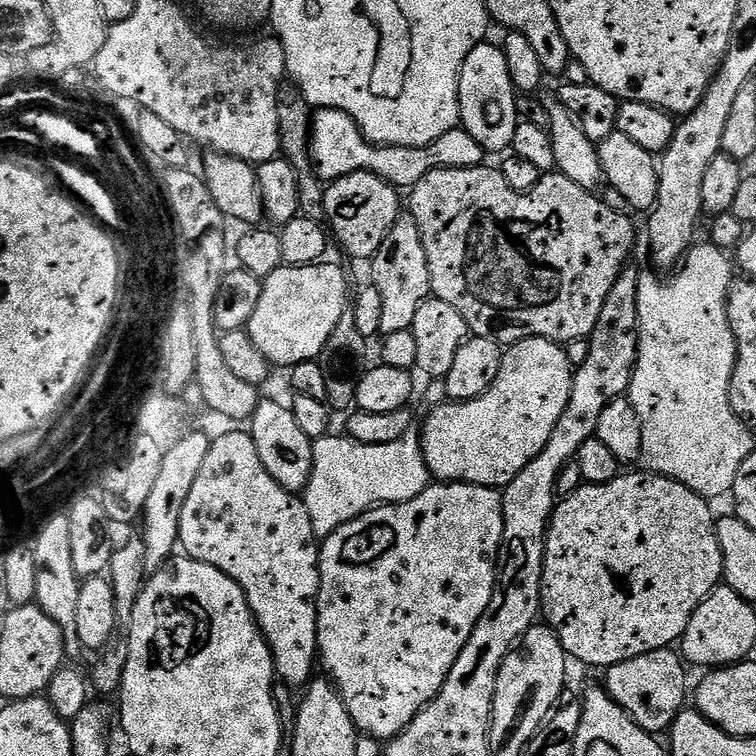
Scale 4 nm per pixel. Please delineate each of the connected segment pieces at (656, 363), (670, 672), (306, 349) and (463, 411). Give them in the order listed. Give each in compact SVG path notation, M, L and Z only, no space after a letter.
M705 242L705 244L700 245L699 244L700 243L697 243L695 247L693 247L691 251L689 251L688 255L684 257L682 263L679 265L678 271L675 274L672 274L677 274L677 276L672 276L669 278L669 280L659 280L659 278L655 276L655 274L657 275L655 271L652 271L653 273L647 273L645 271L640 277L640 281L638 282L638 322L640 323L640 345L638 346L636 369L634 370L634 374L632 375L632 384L628 387L627 399L632 401L634 410L638 414L638 422L642 422L642 454L640 455L639 463L643 465L643 467L647 469L647 471L655 472L658 476L668 476L671 480L677 480L677 482L679 482L682 486L686 486L690 490L694 490L700 496L703 496L705 498L713 498L712 496L727 497L732 491L732 487L734 486L734 478L738 474L738 470L742 466L742 462L754 450L754 444L752 444L752 440L754 440L754 433L750 431L747 424L743 423L740 417L736 415L736 411L732 409L732 403L730 402L730 382L732 381L732 371L736 369L736 339L734 338L732 327L730 326L730 322L728 321L728 293L734 284L734 279L732 280L732 268L734 272L734 264L730 259L729 253L725 251L725 249L717 248L716 245L711 242Z
M671 647L659 648L650 654L638 654L638 658L613 664L606 672L606 691L622 710L626 710L626 714L630 714L632 721L642 726L642 730L653 734L667 733L677 716L685 711L684 699L690 696L687 670L679 651Z
M321 262L293 268L281 266L273 270L269 276L263 277L258 298L258 310L254 310L246 331L254 342L254 346L258 346L258 350L262 350L269 365L281 364L284 370L291 370L296 364L316 360L326 346L330 334L334 332L343 312L350 307L348 280L338 265L328 263Z
M530 336L526 340L519 340L517 344L511 345L505 351L504 361L498 370L498 378L494 378L494 382L490 386L490 390L486 390L486 394L482 394L473 400L435 405L431 409L432 413L424 420L424 432L419 433L420 443L424 447L424 461L429 473L440 482L473 484L474 486L486 486L497 490L503 490L508 487L510 482L514 482L514 478L518 478L518 474L522 474L522 470L526 470L526 466L530 466L530 462L534 462L534 458L538 458L538 454L542 454L542 446L546 446L546 442L550 442L550 434L554 434L554 426L558 426L558 418L562 418L562 410L566 410L566 406L570 402L574 364L568 361L568 356L564 352L567 351L555 340L547 340L541 336Z

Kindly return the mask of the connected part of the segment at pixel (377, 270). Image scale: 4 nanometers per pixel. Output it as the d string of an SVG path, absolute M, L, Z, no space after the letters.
M401 215L390 230L386 242L376 251L370 261L372 267L371 283L382 294L382 326L384 336L398 334L398 330L409 330L414 322L414 314L418 314L418 306L429 299L432 290L430 266L426 262L426 250L422 246L422 234L418 234L418 226L411 215Z

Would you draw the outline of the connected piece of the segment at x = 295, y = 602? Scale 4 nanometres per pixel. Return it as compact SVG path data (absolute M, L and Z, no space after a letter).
M217 435L213 439L210 454L206 454L206 462L182 510L179 547L182 552L184 548L187 559L206 562L242 586L256 625L272 651L277 677L292 688L303 689L313 679L312 663L315 665L318 660L316 599L320 593L320 544L303 499L270 478L251 435Z

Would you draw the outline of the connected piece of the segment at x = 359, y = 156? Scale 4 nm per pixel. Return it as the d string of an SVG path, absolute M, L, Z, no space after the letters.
M321 108L311 117L311 153L316 173L324 182L331 182L355 172L372 172L378 178L393 184L397 190L412 189L418 182L422 182L422 178L426 178L426 174L430 174L430 170L435 168L479 168L486 159L484 148L478 146L474 138L470 138L470 134L463 126L442 134L442 138L421 148L372 144L360 133L360 128L354 122L354 118L350 118L341 108Z

